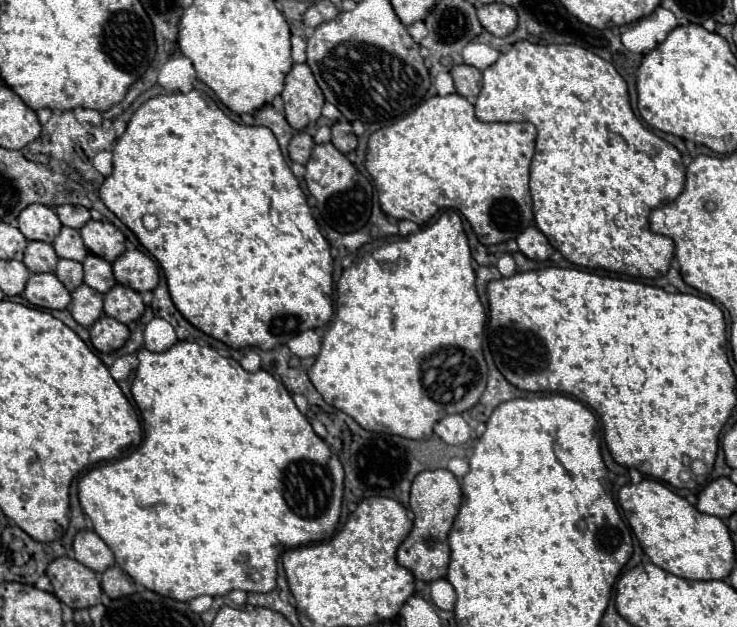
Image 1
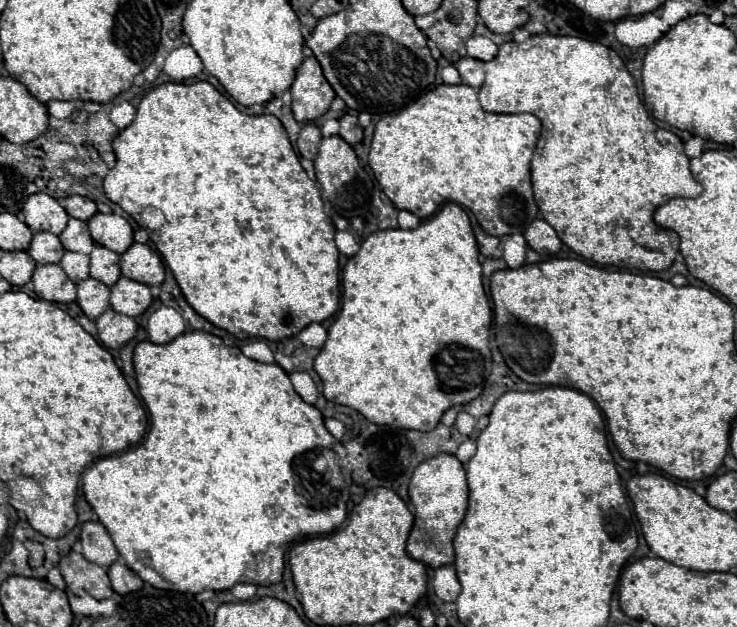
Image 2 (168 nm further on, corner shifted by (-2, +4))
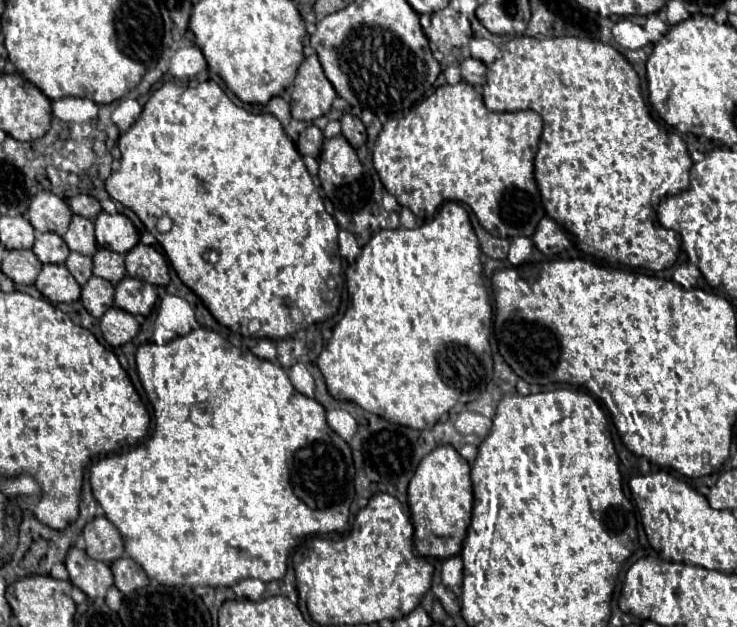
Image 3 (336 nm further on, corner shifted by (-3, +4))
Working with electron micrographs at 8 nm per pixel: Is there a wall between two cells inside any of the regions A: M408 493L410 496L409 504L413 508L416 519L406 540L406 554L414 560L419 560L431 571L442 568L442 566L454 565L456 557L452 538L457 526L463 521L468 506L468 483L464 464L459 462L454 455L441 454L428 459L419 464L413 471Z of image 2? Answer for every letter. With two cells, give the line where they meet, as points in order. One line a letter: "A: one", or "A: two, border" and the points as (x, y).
A: one

